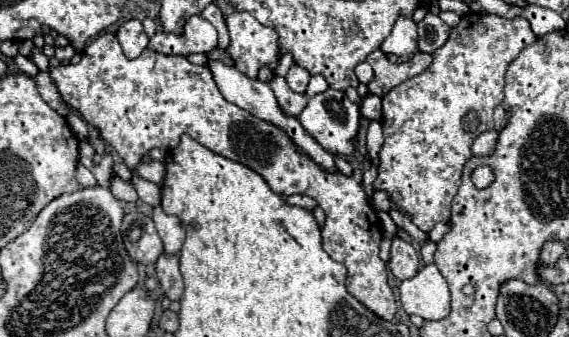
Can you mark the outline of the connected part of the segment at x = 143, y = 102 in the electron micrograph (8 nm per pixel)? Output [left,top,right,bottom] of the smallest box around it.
[50,33,396,321]

